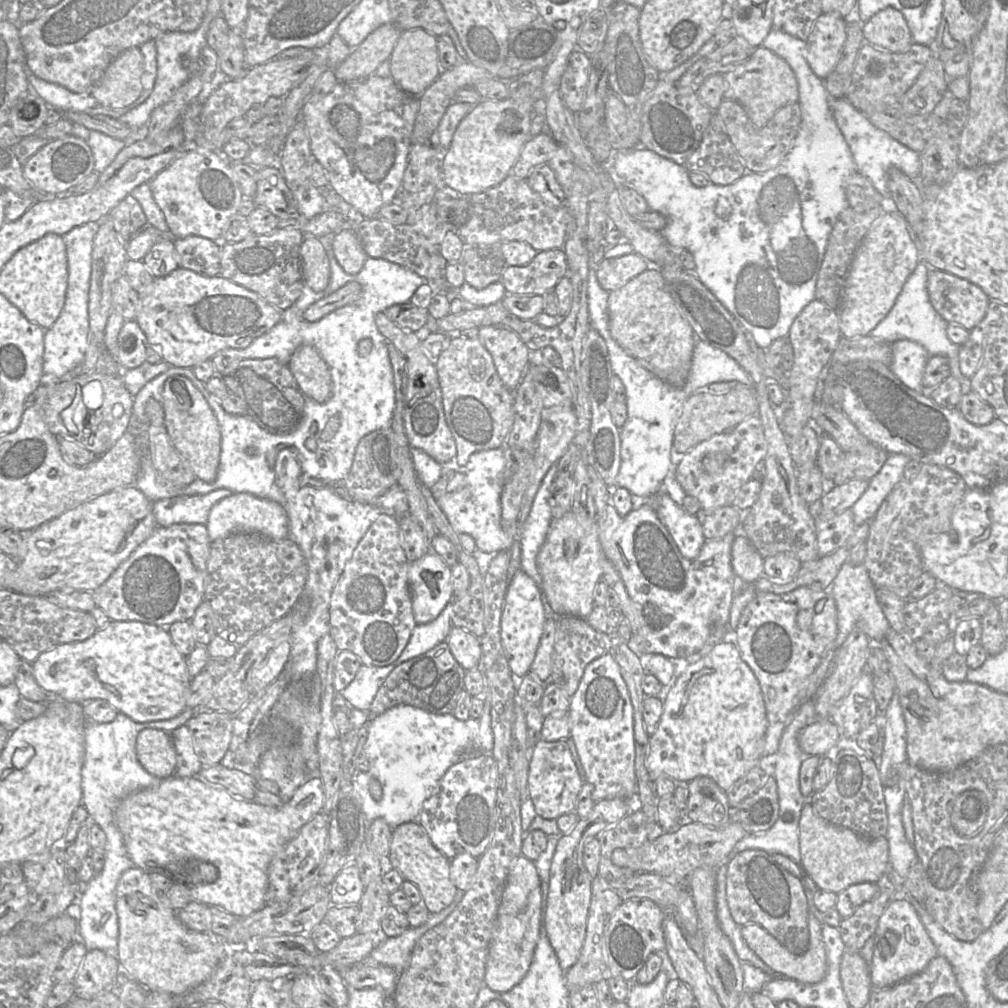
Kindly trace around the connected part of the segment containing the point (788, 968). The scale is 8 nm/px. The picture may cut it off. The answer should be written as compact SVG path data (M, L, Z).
M808 912L810 942L807 951L800 956L789 952L775 937L758 924L742 926L742 936L749 948L775 973L788 979L805 984L816 984L822 981L828 972L825 943L819 920Z

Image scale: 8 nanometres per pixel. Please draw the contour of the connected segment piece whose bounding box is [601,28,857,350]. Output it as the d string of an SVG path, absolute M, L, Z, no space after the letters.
M772 28L763 40L762 46L771 50L785 60L794 72L798 83L799 93L797 102L800 106L802 116L800 128L793 147L783 162L776 168L763 173L747 172L736 182L729 185L716 185L710 183L704 187L696 187L691 183L689 172L684 165L679 165L669 159L666 159L651 150L648 150L644 146L637 146L634 149L619 150L614 150L611 148L611 155L601 164L605 169L614 175L616 180L619 182L619 185L627 185L642 195L645 198L650 211L658 212L666 218L666 226L660 231L660 234L664 238L666 244L672 249L687 250L693 255L696 263L694 273L698 279L740 322L746 332L750 335L752 341L754 341L759 348L767 350L773 341L779 338L786 338L788 336L790 328L797 316L811 301L816 299L816 282L827 248L829 235L840 213L849 206L846 198L844 182L846 177L856 171L857 168L851 150L833 117L830 105L832 99L830 99L828 95L824 85L824 80L816 76L808 65L806 60L806 41L796 38L781 30Z

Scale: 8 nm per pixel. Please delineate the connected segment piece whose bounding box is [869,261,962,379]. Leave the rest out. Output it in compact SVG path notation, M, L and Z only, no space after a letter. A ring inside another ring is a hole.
M920 261L913 273L906 280L902 291L886 317L869 333L877 341L893 343L908 339L922 345L930 356L941 355L949 360L951 375L962 379L959 369L959 347L951 342L947 335L948 323L932 306L927 290L930 267Z

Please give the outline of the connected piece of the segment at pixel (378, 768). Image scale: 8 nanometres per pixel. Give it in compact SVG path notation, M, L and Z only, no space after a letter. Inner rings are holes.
M486 700L481 716L478 719L469 718L466 721L458 720L452 714L432 714L408 705L395 706L371 719L368 712L349 708L348 718L353 728L366 726L368 729L362 754L369 762L369 770L364 773L359 772L352 779L362 811L369 824L376 818L383 818L392 829L403 823L417 821L424 802L451 766L470 756L491 754L494 744L491 706ZM371 779L376 779L381 785L382 798L380 801L375 801L369 792Z

